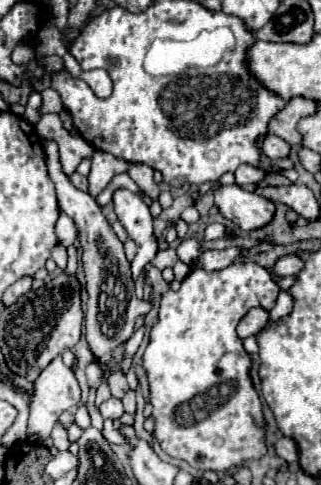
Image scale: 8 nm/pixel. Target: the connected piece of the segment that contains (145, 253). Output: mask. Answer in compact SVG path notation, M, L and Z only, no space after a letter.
M125 188L113 192L113 206L119 222L125 226L129 236L137 242L137 256L131 262L131 278L137 280L143 268L157 254L157 242L153 236L153 218L149 214L149 206L137 194Z

